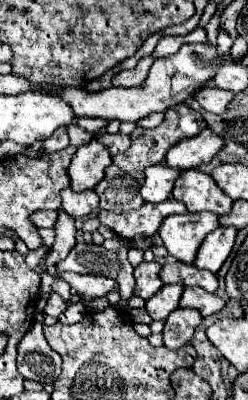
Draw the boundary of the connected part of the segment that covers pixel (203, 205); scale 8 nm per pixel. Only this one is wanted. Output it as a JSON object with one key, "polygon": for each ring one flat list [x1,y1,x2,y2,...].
{"polygon":[[187,169,175,181,173,197,187,205,189,213,211,211,215,215,227,215,231,211,231,199,217,187,211,175,197,169]]}

